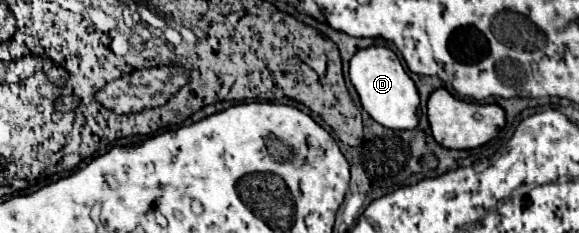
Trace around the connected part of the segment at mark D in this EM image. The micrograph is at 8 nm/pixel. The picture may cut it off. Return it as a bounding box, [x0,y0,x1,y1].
[350,46,420,130]

